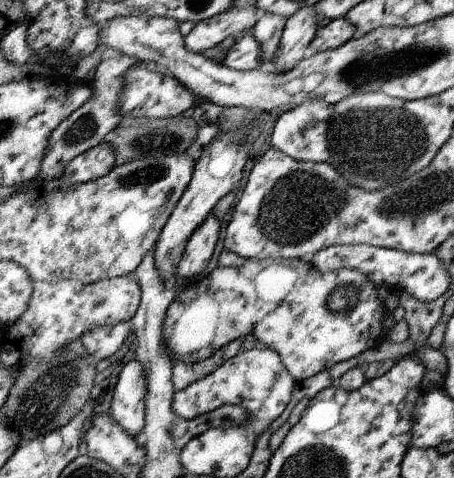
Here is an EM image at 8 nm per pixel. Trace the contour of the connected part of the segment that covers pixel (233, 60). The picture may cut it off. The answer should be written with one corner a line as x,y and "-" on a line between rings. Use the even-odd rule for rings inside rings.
244,35
229,48
222,63
224,66
234,70
254,70
262,63
260,44
254,36

